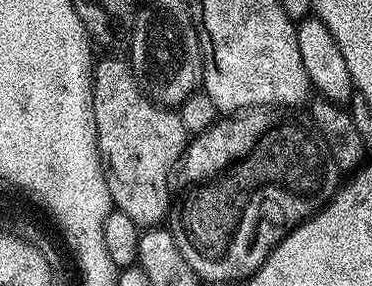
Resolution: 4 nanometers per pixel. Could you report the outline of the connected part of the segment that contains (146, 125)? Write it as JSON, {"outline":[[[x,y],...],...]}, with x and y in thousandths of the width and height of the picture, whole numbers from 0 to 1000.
{"outline":[[[277,196],[250,231],[250,420],[261,434],[266,542],[293,643],[306,731],[336,741],[379,797],[417,797],[452,759],[465,675],[465,598],[503,517],[508,472],[468,381],[419,371],[374,311],[349,227],[320,196]]]}

